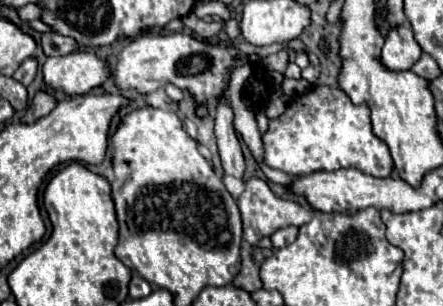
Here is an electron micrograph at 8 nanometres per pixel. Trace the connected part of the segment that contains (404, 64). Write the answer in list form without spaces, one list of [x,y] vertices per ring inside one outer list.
[[[401,24],[397,28],[389,28],[381,60],[391,70],[411,70],[411,66],[419,60],[421,52],[423,50],[413,38],[413,30]]]

